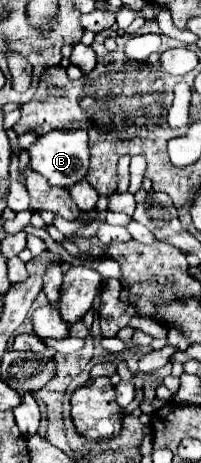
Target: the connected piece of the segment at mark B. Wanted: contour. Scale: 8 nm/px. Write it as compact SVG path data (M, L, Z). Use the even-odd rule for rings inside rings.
M55 129L45 135L41 135L31 147L29 147L31 167L41 173L51 185L69 189L71 185L83 181L89 171L89 143L87 143L87 131L83 129Z

